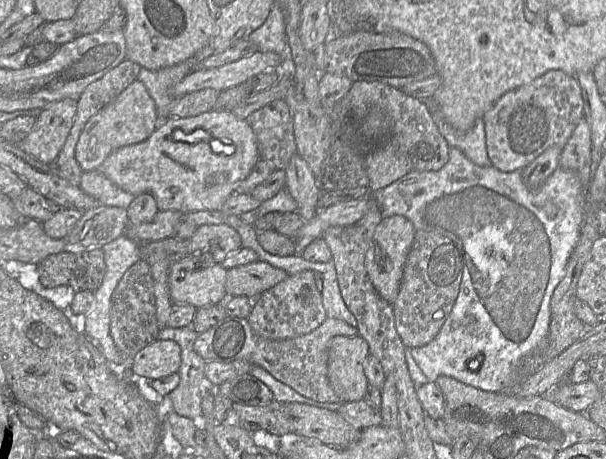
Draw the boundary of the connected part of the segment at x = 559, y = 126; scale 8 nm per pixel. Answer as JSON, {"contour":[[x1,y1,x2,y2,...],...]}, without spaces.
{"contour":[[562,70,548,71,544,75,533,80,531,83,524,85,518,89,507,92,502,97,500,97,498,101,494,104,494,106,490,110,488,110,483,116,486,148,492,166,494,166,502,172,513,172,516,170,523,170,548,148,559,147,563,149,563,147,570,139,577,124,582,118,584,118,584,106,580,86,573,76,565,73]]}

